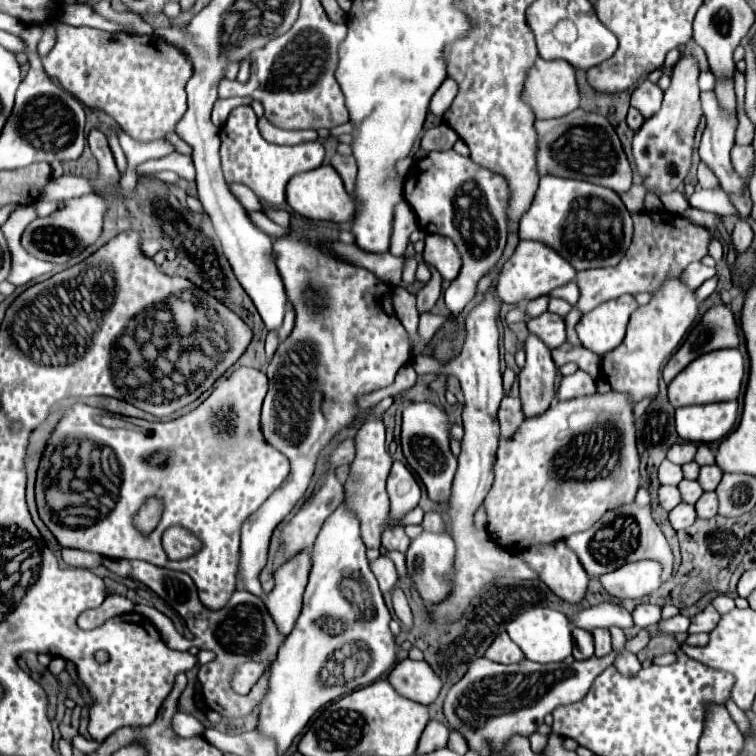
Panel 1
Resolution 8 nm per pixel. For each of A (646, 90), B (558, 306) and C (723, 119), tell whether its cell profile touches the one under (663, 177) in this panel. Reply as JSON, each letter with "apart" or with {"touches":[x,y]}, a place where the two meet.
{"A":{"touches":[659,108]},"B":"apart","C":{"touches":[701,107]}}

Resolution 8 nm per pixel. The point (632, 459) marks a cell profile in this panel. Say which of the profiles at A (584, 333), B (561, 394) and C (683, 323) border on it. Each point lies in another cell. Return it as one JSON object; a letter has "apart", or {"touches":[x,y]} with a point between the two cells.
{"A":"apart","B":{"touches":[575,398]},"C":{"touches":[624,396]}}

